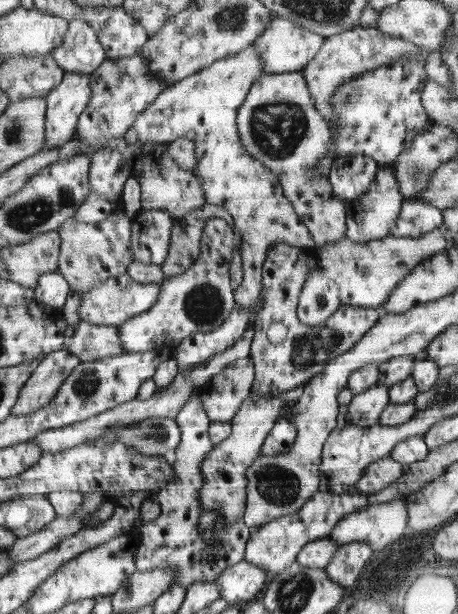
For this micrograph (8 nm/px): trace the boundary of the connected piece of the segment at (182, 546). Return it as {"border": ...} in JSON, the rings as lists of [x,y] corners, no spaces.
{"border":[[[198,390],[194,391],[190,401],[177,415],[177,422],[181,429],[181,442],[175,451],[174,482],[159,492],[160,515],[140,525],[140,543],[137,557],[134,560],[138,571],[152,571],[155,567],[173,567],[177,576],[172,584],[184,587],[186,590],[197,581],[214,581],[224,570],[236,565],[245,559],[248,540],[251,536],[251,527],[245,524],[244,519],[236,519],[234,525],[216,523],[215,543],[208,543],[201,535],[199,521],[203,513],[201,489],[204,487],[202,475],[203,461],[215,448],[212,443],[209,429],[213,422],[210,419],[202,397]]]}

